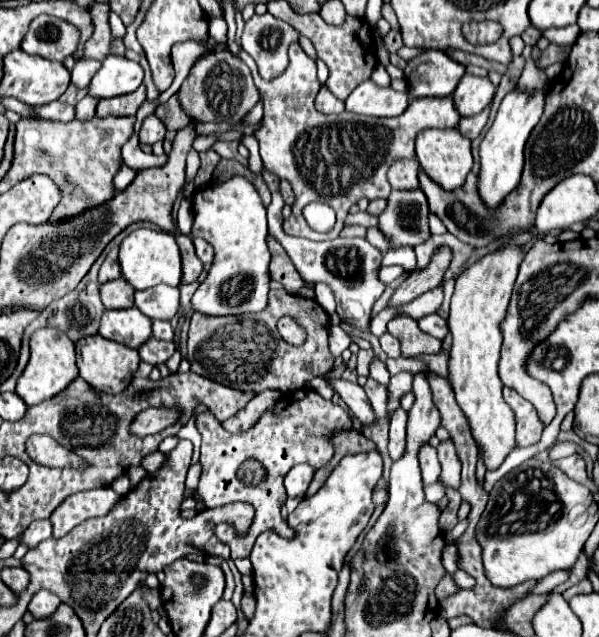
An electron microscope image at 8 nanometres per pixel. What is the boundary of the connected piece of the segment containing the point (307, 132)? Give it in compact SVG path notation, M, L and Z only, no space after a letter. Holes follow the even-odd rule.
M299 44L289 48L289 68L271 82L265 82L259 76L257 64L251 62L251 56L245 50L239 50L235 56L251 68L265 108L261 126L253 134L259 140L261 160L269 172L281 180L287 180L295 194L293 214L283 224L283 230L289 236L303 236L309 240L337 238L353 204L357 204L361 198L375 200L387 198L391 194L387 170L401 158L415 158L415 136L421 130L457 128L461 120L461 114L457 112L451 96L413 98L407 110L395 118L361 116L347 110L329 116L317 112L315 108L315 96L321 88L321 82L317 80L317 64L301 50ZM315 200L329 204L337 212L335 228L327 234L311 230L301 214L303 206Z

